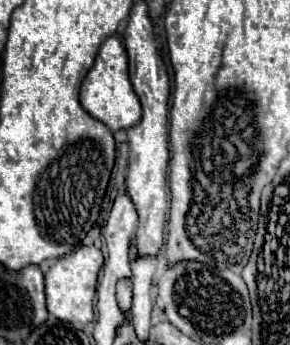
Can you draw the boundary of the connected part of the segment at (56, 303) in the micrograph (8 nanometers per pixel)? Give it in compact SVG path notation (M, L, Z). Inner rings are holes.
M82 245L66 257L56 259L48 269L46 277L46 307L48 313L68 323L90 323L94 319L94 295L96 295L96 277L102 267L102 251L94 245Z

